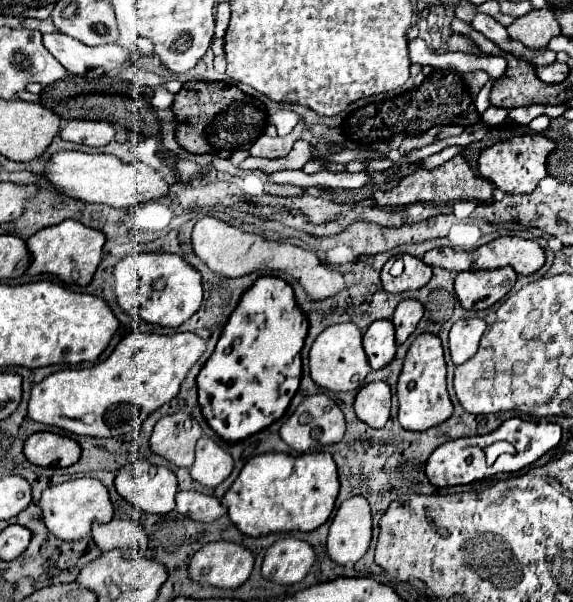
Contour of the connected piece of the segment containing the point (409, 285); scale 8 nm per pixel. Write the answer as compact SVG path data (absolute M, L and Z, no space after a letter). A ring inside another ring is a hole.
M401 255L405 261L405 269L399 277L389 275L391 263L387 263L381 271L381 283L387 293L403 293L409 289L421 289L431 279L431 267L413 255Z

